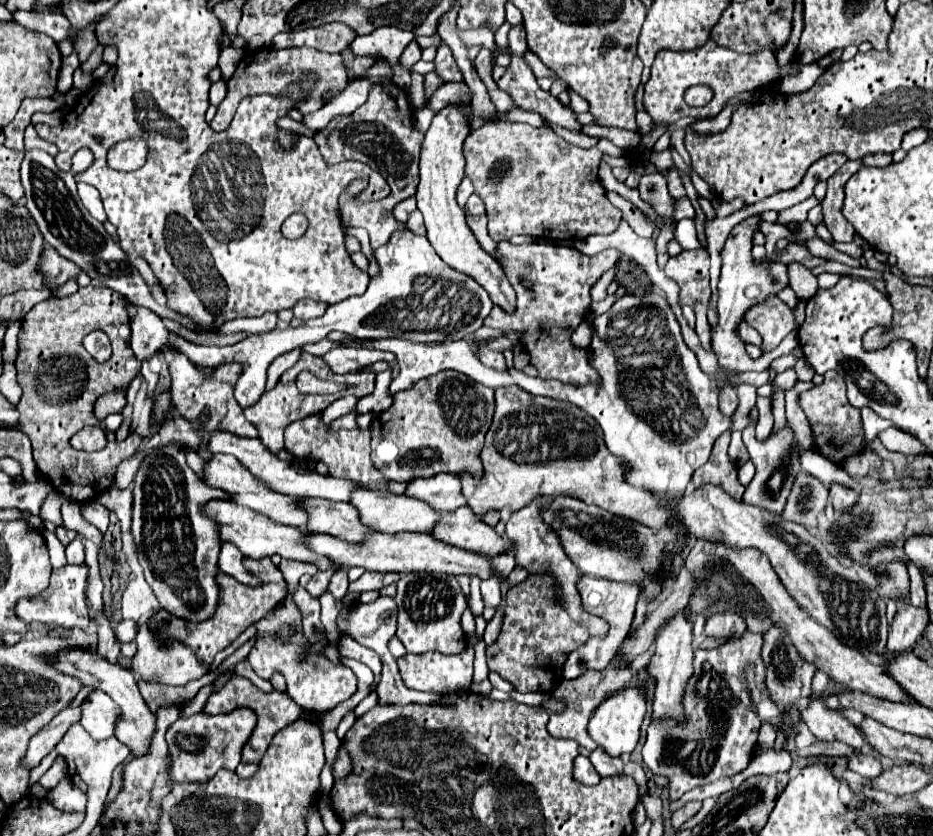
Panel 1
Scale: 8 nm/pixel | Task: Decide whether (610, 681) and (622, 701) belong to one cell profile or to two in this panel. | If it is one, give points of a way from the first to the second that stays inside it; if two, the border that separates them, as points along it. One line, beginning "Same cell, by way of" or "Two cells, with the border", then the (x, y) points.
Two cells, with the border (599, 746), (590, 737), (587, 730), (592, 715), (608, 697), (611, 697), (618, 691), (631, 687), (631, 684), (633, 684)

